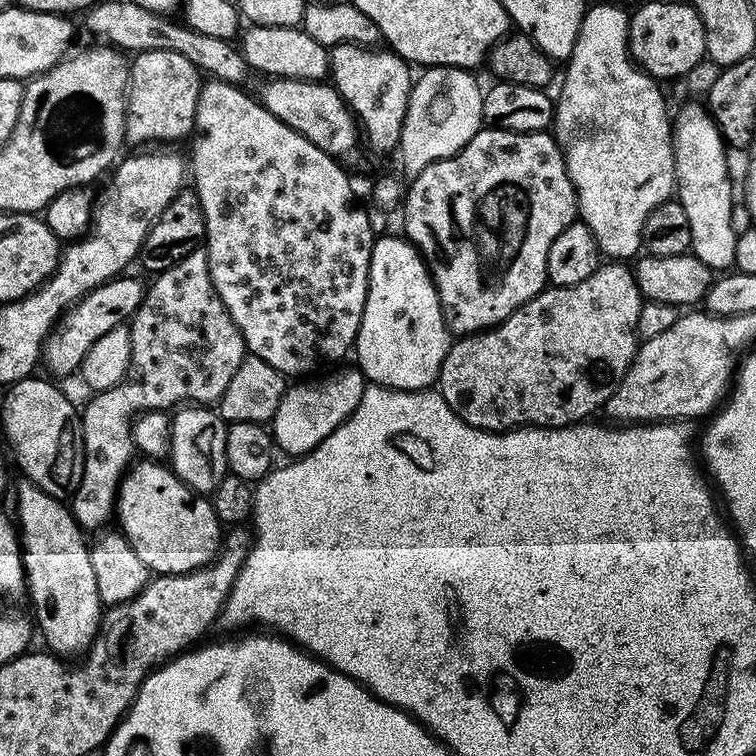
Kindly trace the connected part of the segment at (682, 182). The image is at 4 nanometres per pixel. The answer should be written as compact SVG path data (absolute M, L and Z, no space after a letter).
M703 103L688 104L674 116L672 153L676 163L676 187L682 210L690 218L691 255L714 270L731 269L737 229L732 223L732 184L728 181L728 152L724 135Z

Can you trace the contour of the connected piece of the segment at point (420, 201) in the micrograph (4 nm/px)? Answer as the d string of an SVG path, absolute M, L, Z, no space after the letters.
M491 126L481 127L474 134L464 148L444 160L438 160L426 166L421 173L410 180L406 188L406 195L402 205L404 212L403 235L409 244L416 247L425 264L428 265L428 273L432 275L432 281L436 283L436 293L440 299L440 306L444 309L444 324L449 333L457 337L469 335L473 332L482 332L485 328L495 328L514 310L521 308L526 302L530 302L539 292L544 291L548 284L547 258L550 254L550 244L566 226L574 223L578 216L576 207L576 191L568 177L566 162L562 150L556 145L555 135L543 132L511 132L505 128L494 128Z

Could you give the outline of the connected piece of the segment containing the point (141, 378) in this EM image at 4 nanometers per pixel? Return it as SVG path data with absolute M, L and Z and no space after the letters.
M203 247L195 248L193 252L186 254L186 258L182 258L182 262L170 266L153 280L156 281L147 285L144 301L130 321L128 333L132 353L124 381L110 390L95 393L91 397L93 400L79 413L79 434L84 447L84 461L82 478L70 498L70 507L72 517L88 534L92 534L95 528L107 529L108 519L113 519L120 482L124 479L124 473L132 467L137 455L136 444L132 440L134 417L142 412L162 412L187 404L215 405L222 398L222 394L226 394L226 386L230 386L234 370L242 366L246 355L242 334L238 326L234 326L234 318L230 318L226 306L222 306L218 290L214 290L208 254Z

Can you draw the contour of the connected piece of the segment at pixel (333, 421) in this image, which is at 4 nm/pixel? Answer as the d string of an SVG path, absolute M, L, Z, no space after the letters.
M337 367L328 376L296 382L293 387L291 385L285 389L282 402L275 411L275 418L270 422L270 430L275 445L290 454L289 457L299 458L308 453L357 408L368 382L360 369L351 367Z

